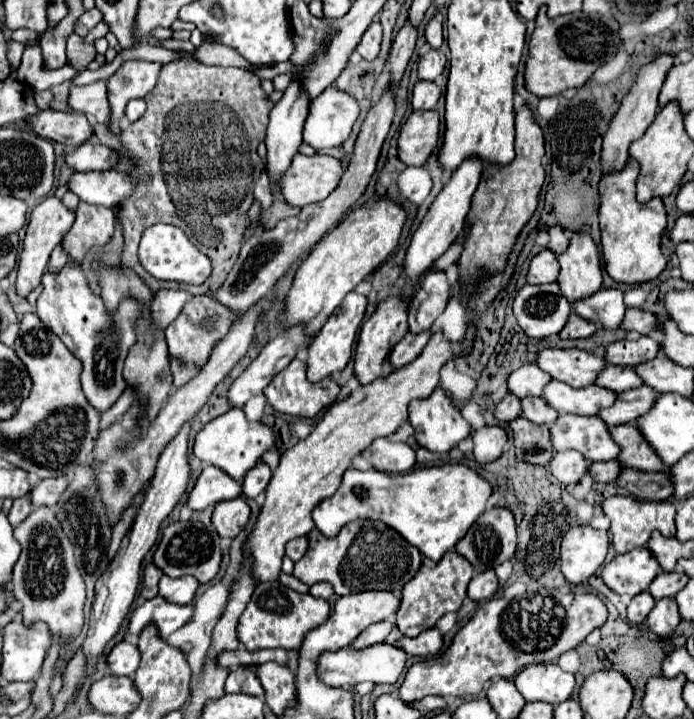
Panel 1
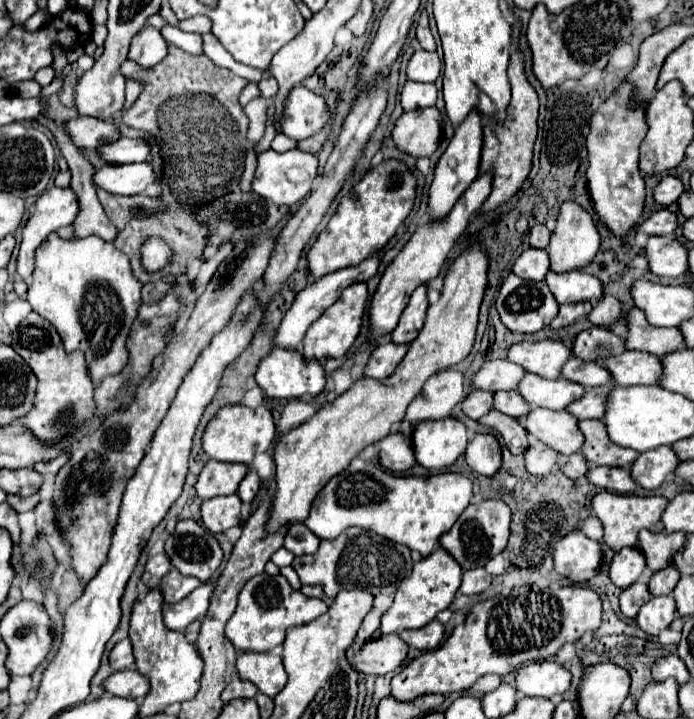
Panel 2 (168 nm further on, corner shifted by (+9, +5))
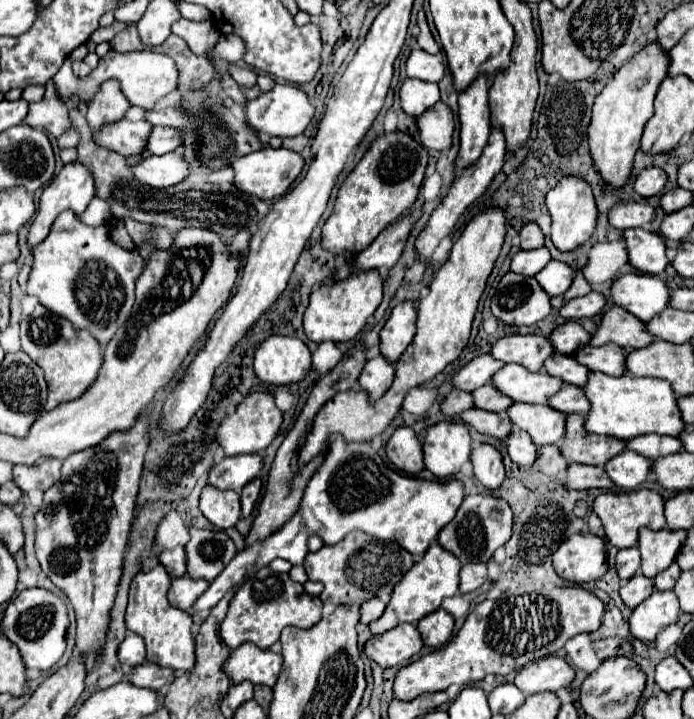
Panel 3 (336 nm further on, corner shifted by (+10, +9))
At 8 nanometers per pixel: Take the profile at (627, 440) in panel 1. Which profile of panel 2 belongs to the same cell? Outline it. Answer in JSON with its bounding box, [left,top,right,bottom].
[579,420,639,468]

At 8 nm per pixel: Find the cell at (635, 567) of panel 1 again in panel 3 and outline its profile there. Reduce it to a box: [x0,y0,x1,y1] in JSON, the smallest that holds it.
[616,546,640,580]

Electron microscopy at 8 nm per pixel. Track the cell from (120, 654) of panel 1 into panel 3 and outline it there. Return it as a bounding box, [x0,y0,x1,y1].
[118,632,146,666]

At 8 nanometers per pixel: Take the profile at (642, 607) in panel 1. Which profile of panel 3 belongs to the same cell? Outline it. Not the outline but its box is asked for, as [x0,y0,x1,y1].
[620,572,654,610]

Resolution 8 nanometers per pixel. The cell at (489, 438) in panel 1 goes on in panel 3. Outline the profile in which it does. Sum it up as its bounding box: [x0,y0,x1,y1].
[472,444,504,490]

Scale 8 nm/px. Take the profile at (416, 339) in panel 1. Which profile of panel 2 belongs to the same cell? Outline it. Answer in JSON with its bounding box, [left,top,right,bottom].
[365,340,407,380]

